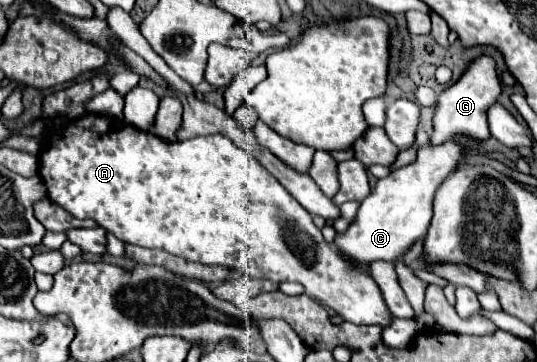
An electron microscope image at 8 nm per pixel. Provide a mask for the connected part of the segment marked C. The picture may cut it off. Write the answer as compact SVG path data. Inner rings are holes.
M446 142L440 146L426 146L418 150L418 158L394 170L390 178L376 182L370 196L360 204L360 210L344 234L336 234L334 246L340 254L348 254L358 270L370 268L376 260L400 258L416 240L426 236L432 220L432 200L438 186L458 166L462 158L462 146Z

